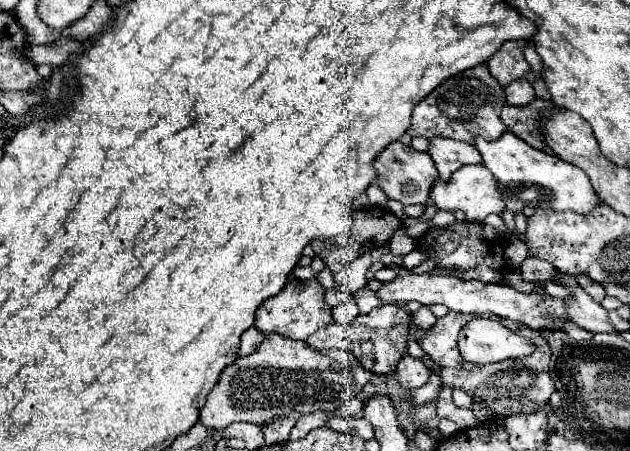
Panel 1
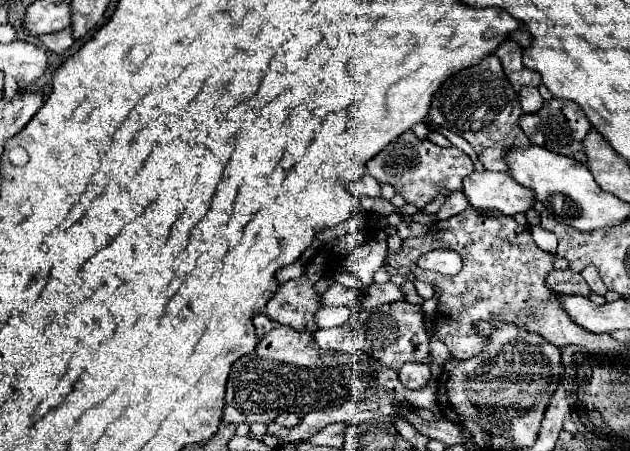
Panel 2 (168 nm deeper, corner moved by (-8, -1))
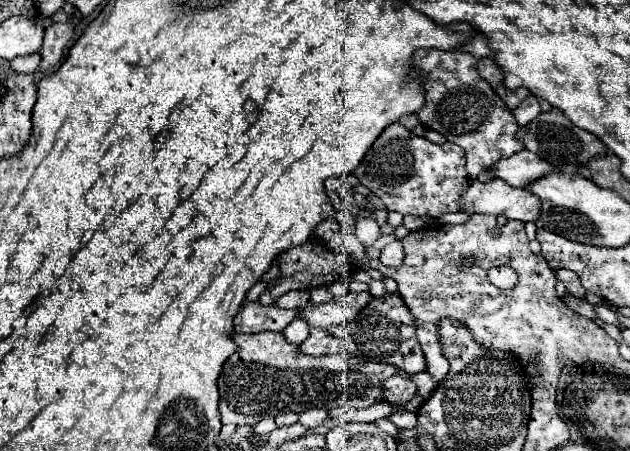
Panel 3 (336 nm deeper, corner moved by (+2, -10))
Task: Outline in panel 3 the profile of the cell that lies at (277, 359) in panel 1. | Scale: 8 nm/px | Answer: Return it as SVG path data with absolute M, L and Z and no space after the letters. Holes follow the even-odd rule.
M260 332L260 334L232 334L232 340L238 344L238 350L224 362L218 390L220 390L220 416L222 424L256 424L266 416L276 416L278 412L302 412L306 408L336 408L336 406L354 406L368 408L382 398L380 384L392 374L402 374L404 370L394 368L392 364L366 362L356 356L324 356L312 358L304 354L296 344L286 342L282 332Z

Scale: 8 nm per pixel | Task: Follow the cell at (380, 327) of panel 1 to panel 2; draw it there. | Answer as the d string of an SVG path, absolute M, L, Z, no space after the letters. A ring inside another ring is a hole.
M408 301L402 303L390 303L386 307L378 307L378 311L364 309L360 313L354 313L344 327L336 329L318 329L314 333L316 343L324 353L347 351L356 353L364 351L382 365L398 371L408 361L428 361L430 349L428 349L428 335L424 331L424 313L422 307L412 305Z

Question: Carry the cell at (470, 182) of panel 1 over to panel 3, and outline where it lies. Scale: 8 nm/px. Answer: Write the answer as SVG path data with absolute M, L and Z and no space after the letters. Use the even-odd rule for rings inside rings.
M494 178L492 182L486 182L486 184L482 184L478 180L472 180L470 188L462 196L462 212L466 212L466 214L480 212L480 214L492 214L492 216L504 214L508 220L536 222L540 218L542 204L540 204L540 198L536 198L532 192L528 192L524 188L514 188L504 180Z

